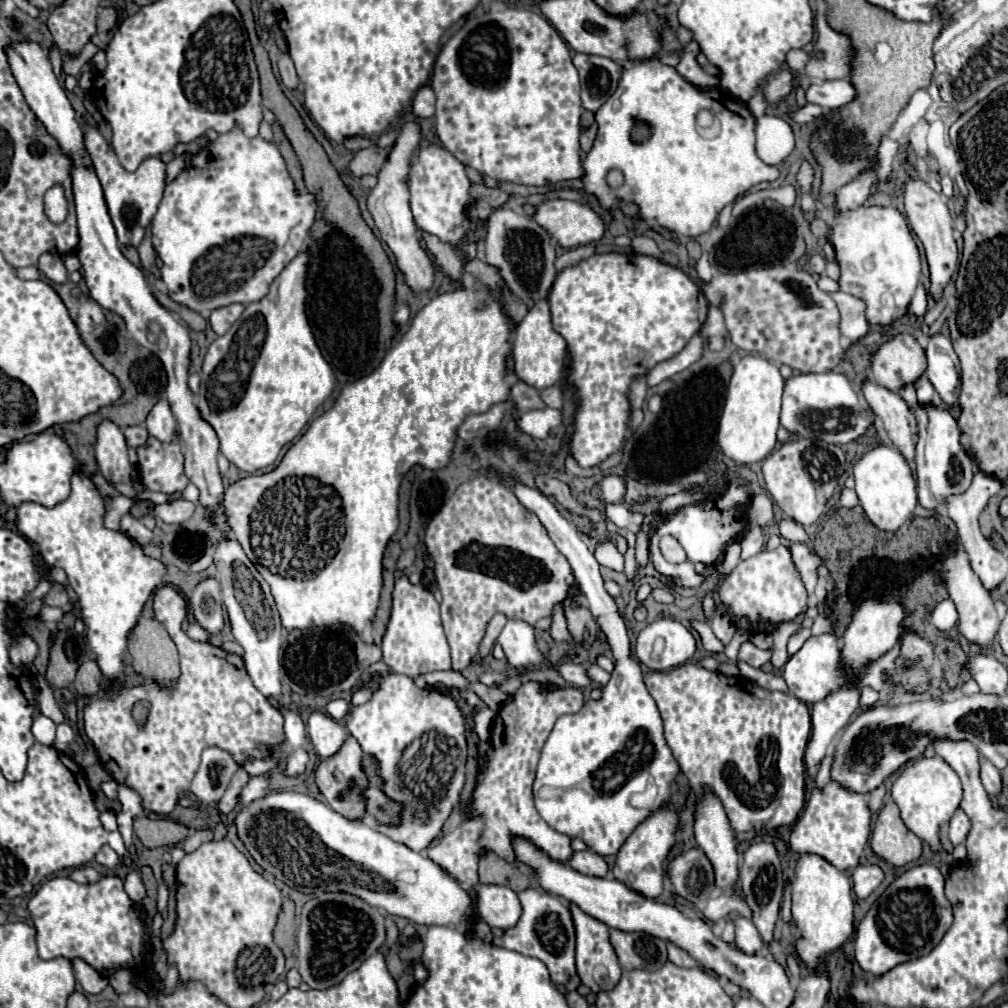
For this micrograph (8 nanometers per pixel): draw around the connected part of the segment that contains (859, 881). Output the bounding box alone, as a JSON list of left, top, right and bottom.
[853,864,883,898]

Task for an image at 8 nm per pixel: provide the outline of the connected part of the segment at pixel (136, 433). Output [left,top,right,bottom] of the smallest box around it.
[123,424,149,448]

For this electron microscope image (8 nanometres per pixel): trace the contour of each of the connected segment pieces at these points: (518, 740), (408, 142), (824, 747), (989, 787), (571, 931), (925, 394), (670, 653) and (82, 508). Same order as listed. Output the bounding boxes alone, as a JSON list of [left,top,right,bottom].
[[427,682,585,890],[367,122,433,292],[805,690,859,778],[981,758,1001,796],[493,888,575,984],[915,376,937,402],[635,618,695,670],[17,474,167,686]]

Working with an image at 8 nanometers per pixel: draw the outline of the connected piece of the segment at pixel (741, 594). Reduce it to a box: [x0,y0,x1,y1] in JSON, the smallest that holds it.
[719,544,809,630]

